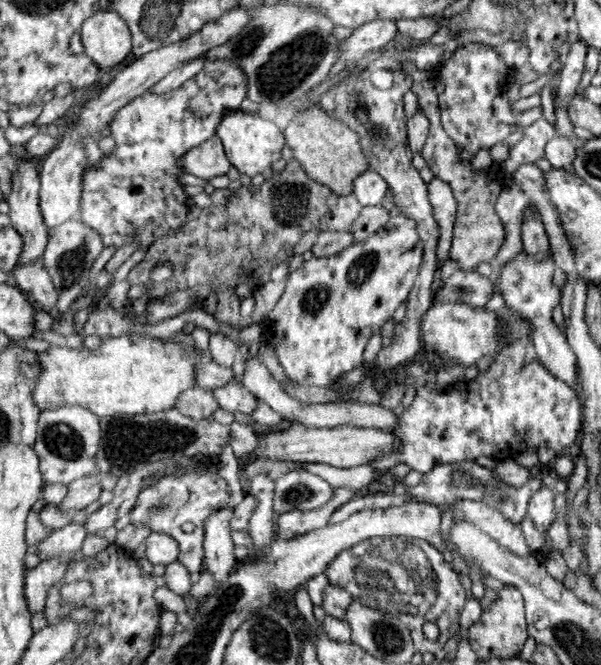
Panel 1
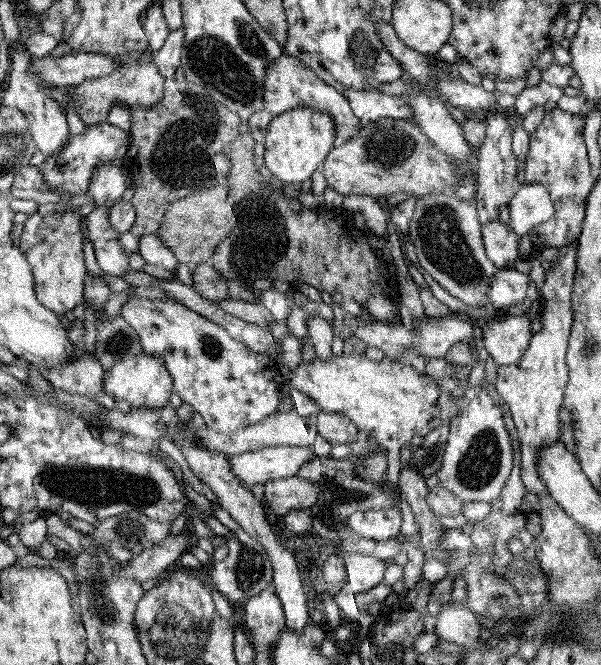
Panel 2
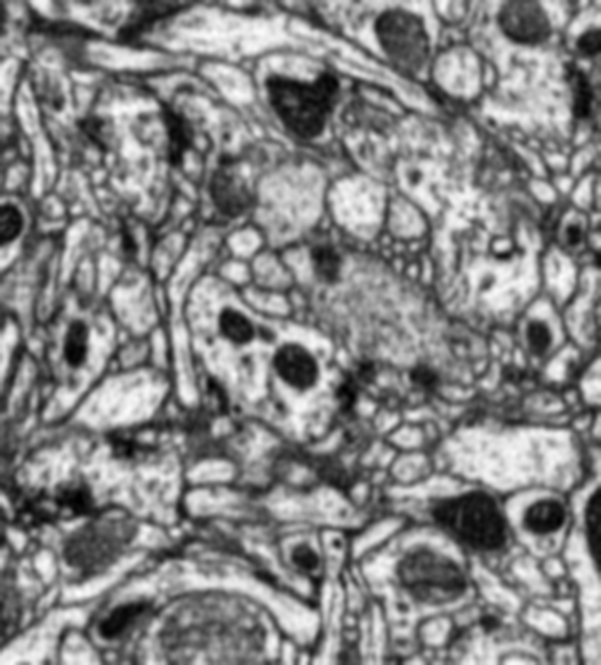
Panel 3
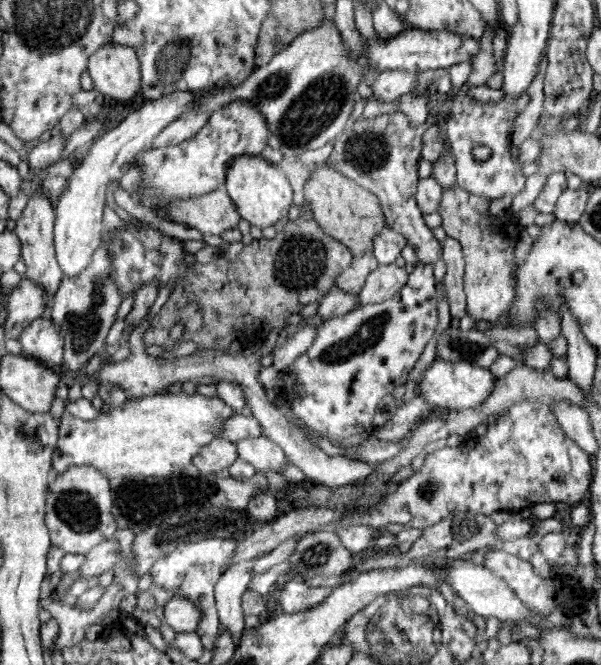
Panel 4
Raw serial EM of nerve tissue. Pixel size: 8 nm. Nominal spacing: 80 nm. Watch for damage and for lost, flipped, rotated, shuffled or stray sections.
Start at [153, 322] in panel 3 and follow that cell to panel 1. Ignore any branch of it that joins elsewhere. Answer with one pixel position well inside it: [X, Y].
[478, 237]

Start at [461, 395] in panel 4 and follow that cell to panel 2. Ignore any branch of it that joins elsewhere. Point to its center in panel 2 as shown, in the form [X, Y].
[143, 380]

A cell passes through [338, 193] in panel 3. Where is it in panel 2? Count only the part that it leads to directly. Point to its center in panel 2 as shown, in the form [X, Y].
[296, 146]

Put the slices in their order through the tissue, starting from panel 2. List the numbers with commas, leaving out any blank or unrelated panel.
2, 4, 1, 3

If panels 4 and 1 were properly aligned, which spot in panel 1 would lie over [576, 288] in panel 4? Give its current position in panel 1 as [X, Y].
[570, 226]

